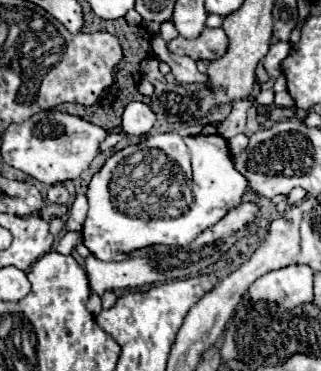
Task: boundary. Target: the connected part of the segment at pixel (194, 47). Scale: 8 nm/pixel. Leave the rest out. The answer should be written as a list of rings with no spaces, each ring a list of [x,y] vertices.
[[[204,28],[198,38],[174,38],[168,42],[168,50],[174,54],[190,56],[192,60],[218,60],[224,56],[228,36],[222,28]]]

